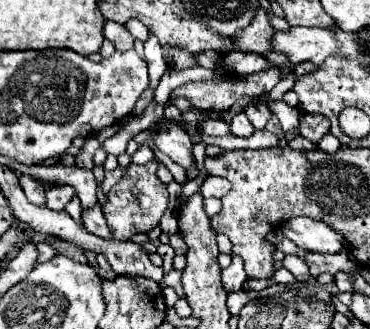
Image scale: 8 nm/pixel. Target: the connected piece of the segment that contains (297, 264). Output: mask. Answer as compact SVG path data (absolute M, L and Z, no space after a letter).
M296 254L284 258L284 268L288 268L296 278L308 278L308 262Z

